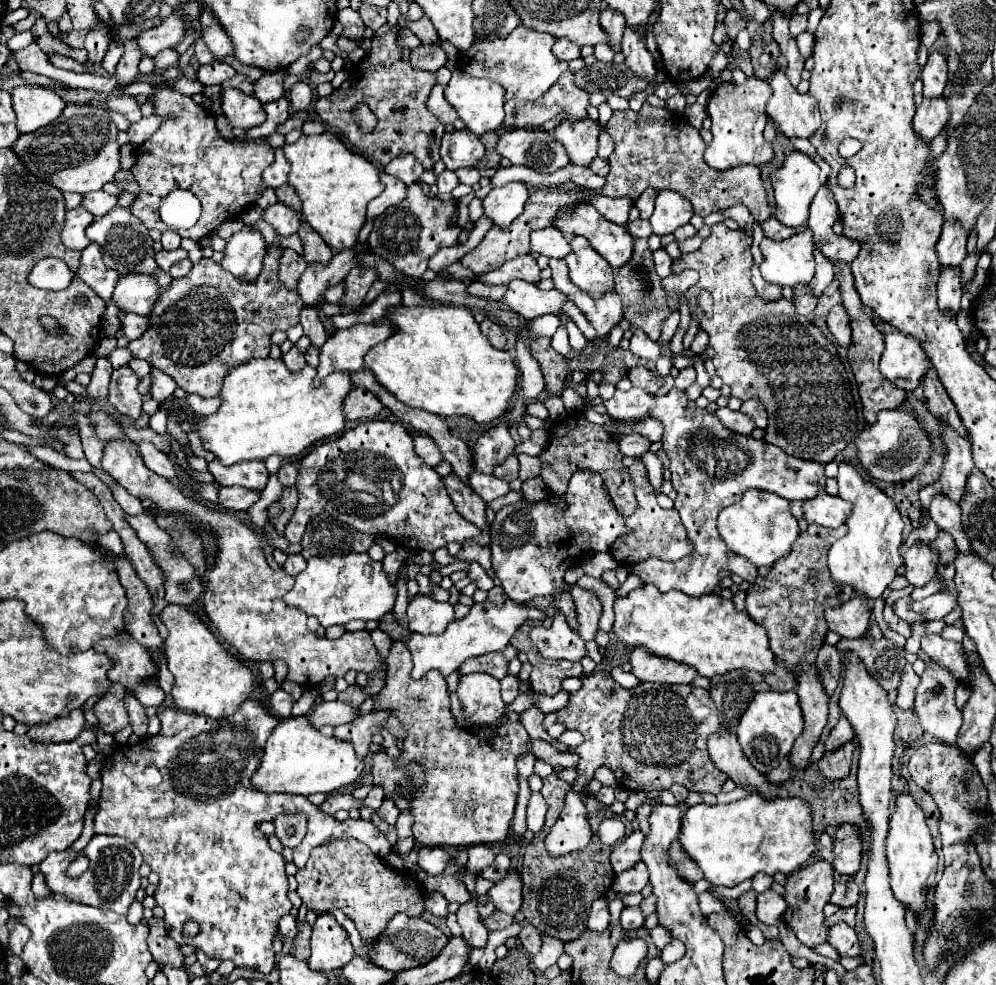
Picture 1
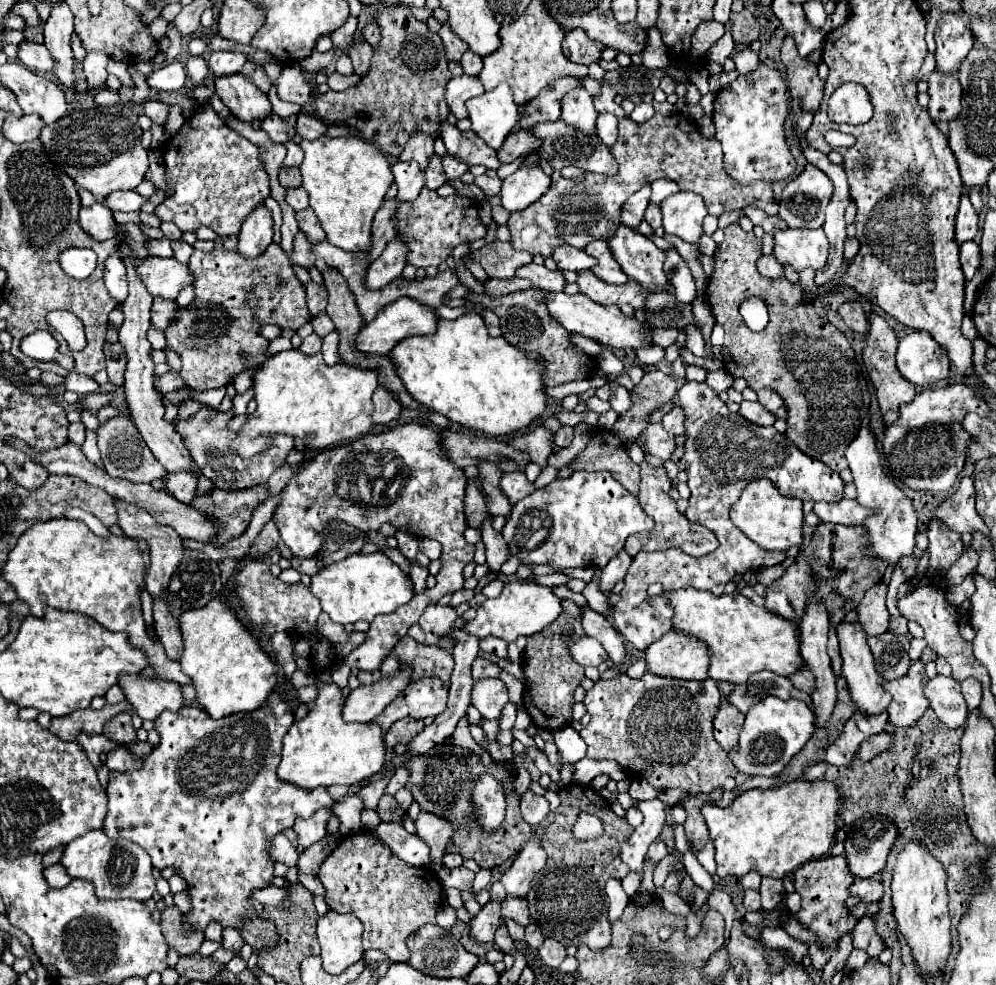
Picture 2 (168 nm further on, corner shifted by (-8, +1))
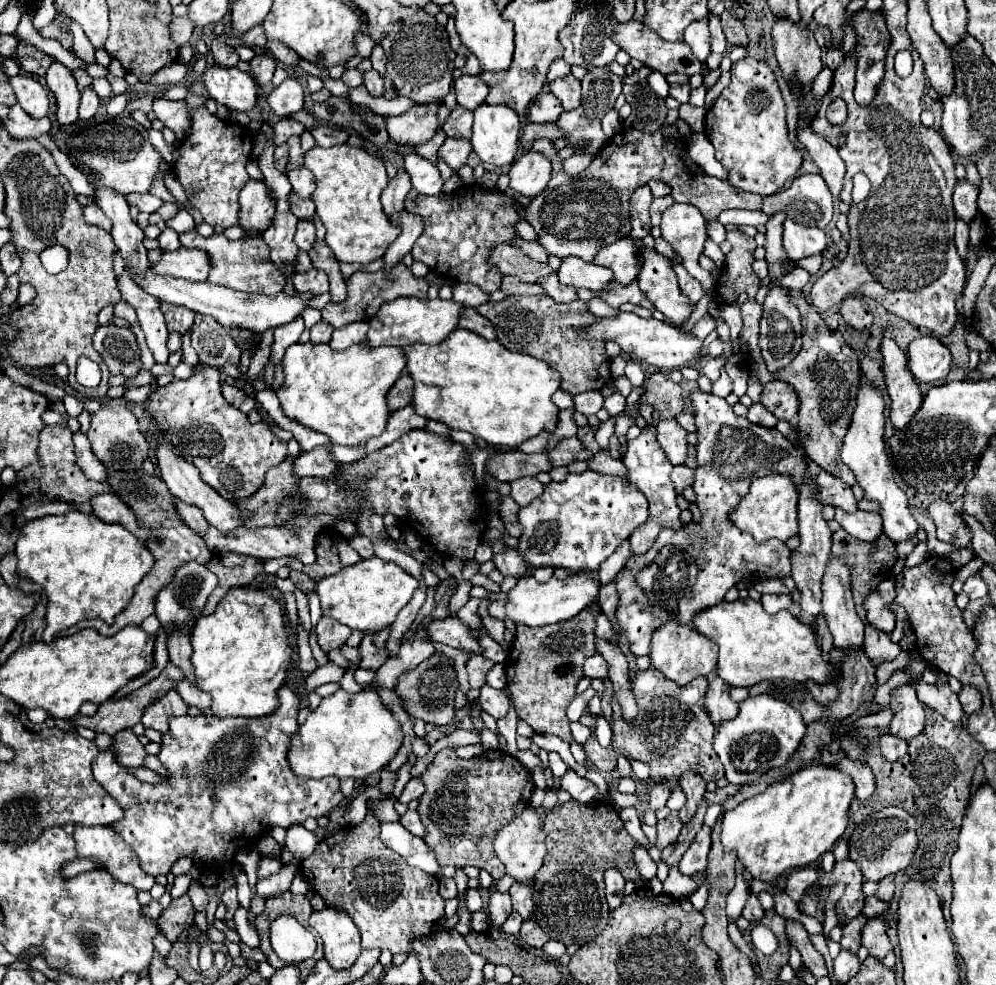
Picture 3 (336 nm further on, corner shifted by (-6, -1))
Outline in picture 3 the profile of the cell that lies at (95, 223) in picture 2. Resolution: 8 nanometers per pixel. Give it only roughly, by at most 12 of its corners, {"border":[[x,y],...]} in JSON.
{"border":[[96,203],[84,207],[86,223],[112,229],[112,221]]}

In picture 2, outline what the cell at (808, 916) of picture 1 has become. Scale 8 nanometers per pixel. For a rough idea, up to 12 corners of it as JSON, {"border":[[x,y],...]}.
{"border":[[826,855],[794,873],[802,909],[794,917],[824,945],[856,919],[844,857]]}

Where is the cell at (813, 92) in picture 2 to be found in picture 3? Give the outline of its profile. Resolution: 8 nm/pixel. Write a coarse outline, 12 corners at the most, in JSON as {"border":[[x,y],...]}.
{"border":[[778,19],[774,55],[790,81],[812,83],[822,47],[804,23]]}

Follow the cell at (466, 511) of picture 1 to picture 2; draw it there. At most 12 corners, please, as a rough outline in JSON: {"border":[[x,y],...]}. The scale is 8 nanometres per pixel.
{"border":[[482,523],[482,541],[486,545],[486,563],[498,571],[510,557],[502,533],[490,523]]}

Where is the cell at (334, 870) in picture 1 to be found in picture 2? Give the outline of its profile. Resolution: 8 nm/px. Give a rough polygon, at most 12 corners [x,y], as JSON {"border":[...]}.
{"border":[[366,831],[344,837],[318,879],[330,909],[362,921],[362,947],[408,961],[436,923],[432,869]]}

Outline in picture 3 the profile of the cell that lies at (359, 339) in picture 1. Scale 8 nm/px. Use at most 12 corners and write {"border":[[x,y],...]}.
{"border":[[394,299],[370,319],[368,343],[438,345],[464,305]]}

